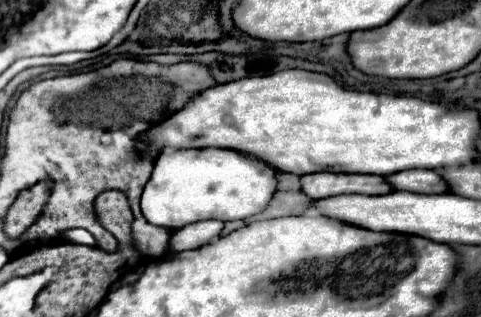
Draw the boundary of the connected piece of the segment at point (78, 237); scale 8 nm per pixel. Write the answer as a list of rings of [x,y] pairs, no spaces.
[[[76,228],[76,230],[68,230],[64,234],[64,238],[68,242],[74,242],[74,244],[86,244],[86,246],[94,246],[96,244],[96,238],[88,232],[88,230],[82,230],[82,228]]]

